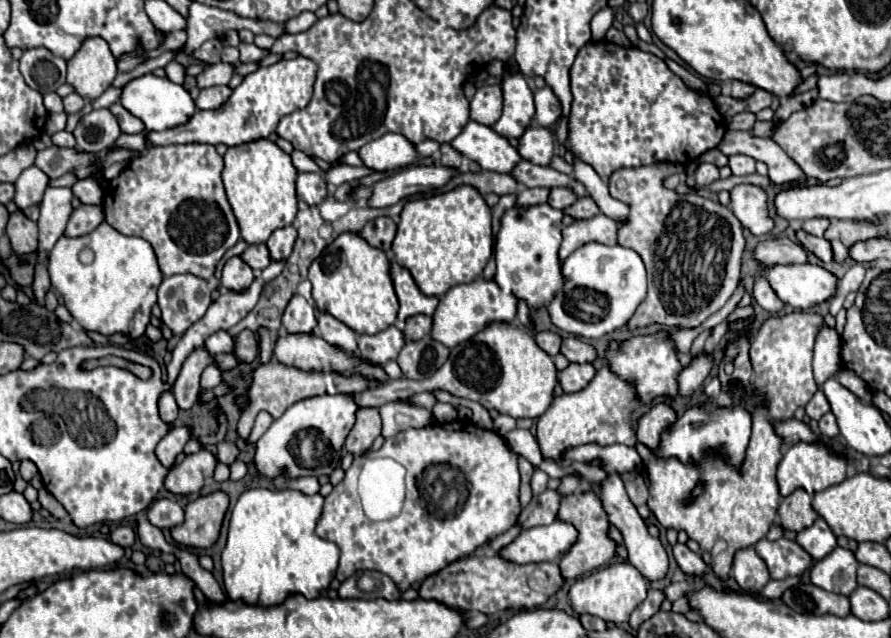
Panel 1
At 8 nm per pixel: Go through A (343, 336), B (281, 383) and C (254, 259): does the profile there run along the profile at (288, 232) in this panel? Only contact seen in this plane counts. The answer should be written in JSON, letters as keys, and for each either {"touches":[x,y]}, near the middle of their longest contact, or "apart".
{"A":"apart","B":"apart","C":{"touches":[268,252]}}

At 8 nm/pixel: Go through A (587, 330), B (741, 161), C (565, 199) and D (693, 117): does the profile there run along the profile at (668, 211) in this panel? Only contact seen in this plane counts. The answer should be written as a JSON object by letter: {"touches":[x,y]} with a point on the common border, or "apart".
{"A":{"touches":[646,276]},"B":"apart","C":"apart","D":{"touches":[647,164]}}

